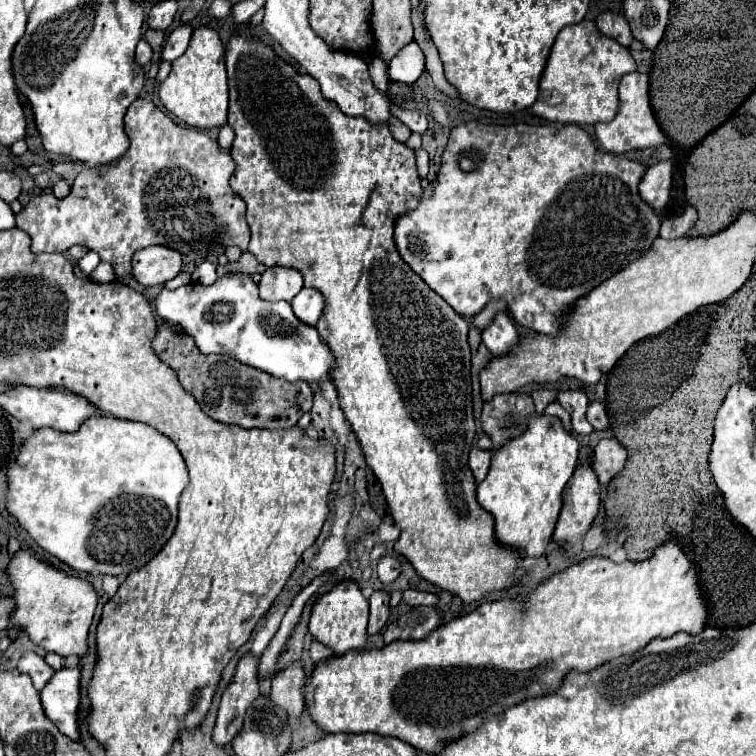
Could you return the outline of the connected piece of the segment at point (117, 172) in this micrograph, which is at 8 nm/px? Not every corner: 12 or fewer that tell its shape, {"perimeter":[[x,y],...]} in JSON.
{"perimeter":[[143,98],[131,146],[17,214],[35,254],[131,272],[151,244],[247,250],[235,162]]}

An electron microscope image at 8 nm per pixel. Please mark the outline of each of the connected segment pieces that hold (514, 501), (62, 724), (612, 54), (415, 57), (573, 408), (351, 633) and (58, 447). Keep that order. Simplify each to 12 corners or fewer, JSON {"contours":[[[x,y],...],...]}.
{"contours":[[[533,416],[477,484],[495,540],[521,556],[551,542],[579,442]],[[81,668],[55,672],[41,690],[47,716],[79,740]],[[595,20],[565,26],[531,110],[609,122],[633,56]],[[409,42],[391,62],[391,78],[413,84],[425,54]],[[581,390],[559,392],[557,402],[571,414],[573,430],[591,434]],[[341,580],[311,606],[309,632],[337,656],[367,640],[369,602]],[[141,422],[45,428],[5,506],[77,572],[125,576],[177,526],[185,460]]]}

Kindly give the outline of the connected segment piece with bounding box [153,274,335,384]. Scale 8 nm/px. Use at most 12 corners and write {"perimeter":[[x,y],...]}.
{"perimeter":[[249,276],[163,288],[153,306],[203,354],[319,384],[335,362]]}

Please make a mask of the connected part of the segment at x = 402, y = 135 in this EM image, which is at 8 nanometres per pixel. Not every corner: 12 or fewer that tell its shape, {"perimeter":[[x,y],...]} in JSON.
{"perimeter":[[397,118],[389,122],[393,138],[405,142],[411,130]]}

